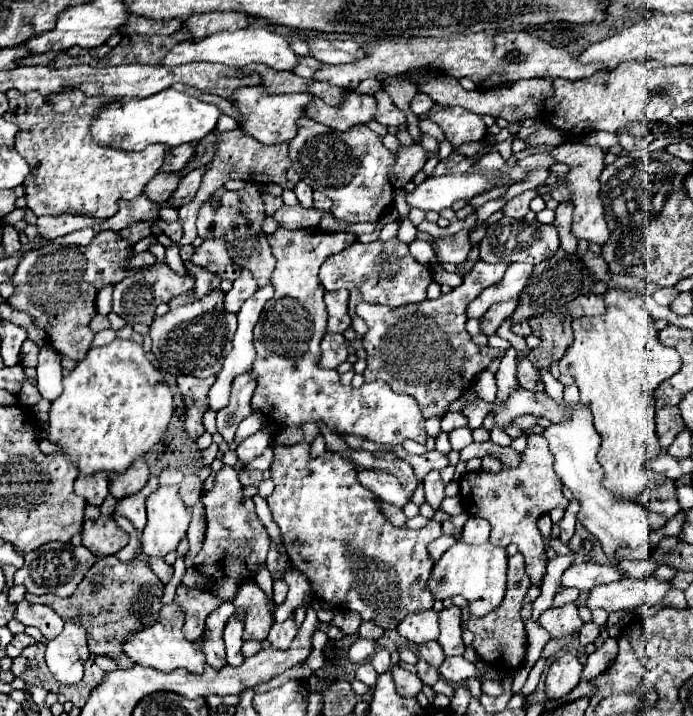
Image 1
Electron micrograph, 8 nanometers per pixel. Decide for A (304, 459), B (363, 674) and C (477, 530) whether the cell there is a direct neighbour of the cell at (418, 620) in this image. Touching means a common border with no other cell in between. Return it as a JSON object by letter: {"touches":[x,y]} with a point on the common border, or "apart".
{"A":{"touches":[411,612]},"B":"apart","C":"apart"}

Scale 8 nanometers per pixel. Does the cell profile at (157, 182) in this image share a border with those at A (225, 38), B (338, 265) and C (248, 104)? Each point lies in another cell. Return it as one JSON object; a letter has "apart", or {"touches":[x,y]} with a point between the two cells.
{"A":"apart","B":"apart","C":"apart"}

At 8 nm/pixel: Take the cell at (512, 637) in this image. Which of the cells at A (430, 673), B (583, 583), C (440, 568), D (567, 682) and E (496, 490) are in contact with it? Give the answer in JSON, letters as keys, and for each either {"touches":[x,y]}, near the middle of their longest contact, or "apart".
{"A":"apart","B":"apart","C":{"touches":[503,596]},"D":"apart","E":{"touches":[524,567]}}

